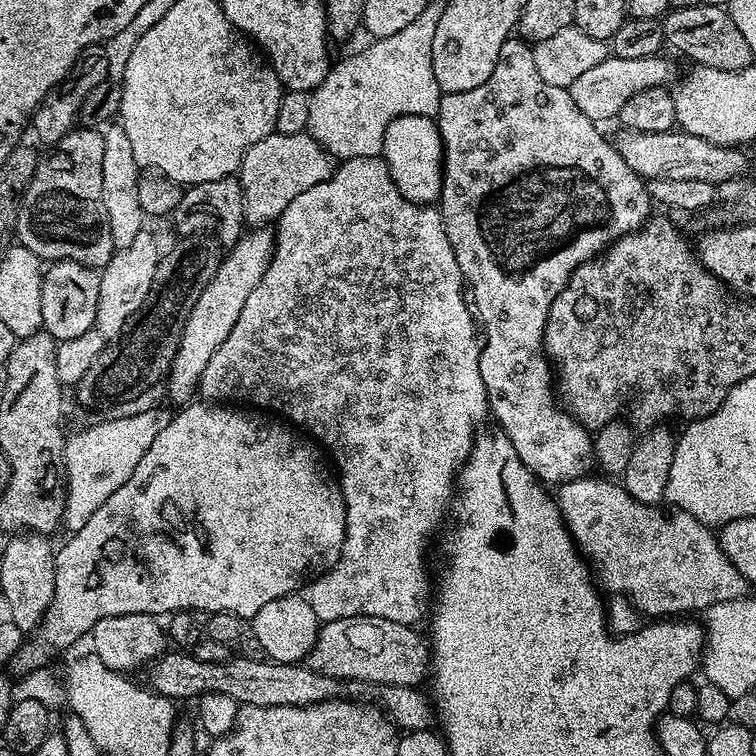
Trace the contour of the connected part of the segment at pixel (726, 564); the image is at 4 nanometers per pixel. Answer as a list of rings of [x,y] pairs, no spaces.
[[[596,474],[565,480],[558,492],[564,525],[586,557],[599,587],[608,594],[627,596],[645,617],[676,618],[681,614],[700,614],[711,604],[742,600],[749,595],[750,585],[742,574],[738,574],[730,558],[726,558],[719,535],[709,525],[686,514],[686,510],[663,503],[643,504],[624,489],[623,483]]]

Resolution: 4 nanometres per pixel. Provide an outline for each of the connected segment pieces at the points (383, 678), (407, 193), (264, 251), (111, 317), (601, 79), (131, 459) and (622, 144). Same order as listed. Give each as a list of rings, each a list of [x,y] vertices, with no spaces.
[[[355,616],[354,618],[338,618],[325,620],[319,625],[314,646],[306,657],[306,667],[323,676],[329,676],[341,682],[348,680],[365,680],[375,686],[406,686],[415,688],[425,683],[430,672],[430,644],[416,633],[411,624],[390,622],[386,618],[373,616]]]
[[[399,116],[386,126],[382,159],[388,163],[398,190],[410,202],[435,205],[444,185],[444,143],[435,119],[431,116]]]
[[[256,226],[245,231],[238,242],[227,249],[224,261],[218,266],[218,274],[210,278],[210,286],[202,290],[198,302],[194,302],[194,310],[190,310],[190,318],[186,318],[178,350],[168,368],[168,396],[176,406],[187,405],[197,395],[202,370],[206,370],[210,358],[214,358],[214,350],[230,338],[230,330],[234,330],[234,322],[238,322],[238,314],[242,314],[246,298],[250,298],[250,294],[254,294],[254,286],[262,282],[262,274],[266,274],[275,249],[276,232],[268,226]]]
[[[149,229],[139,232],[129,246],[117,249],[104,269],[101,269],[101,286],[98,290],[98,308],[95,328],[105,336],[114,338],[126,326],[126,322],[140,311],[142,302],[146,302],[146,294],[150,294],[150,285],[157,266],[160,264],[162,250],[158,248],[155,238]]]
[[[661,54],[650,58],[618,58],[609,55],[608,59],[598,62],[598,66],[585,70],[579,78],[574,78],[570,89],[574,106],[578,106],[578,110],[582,110],[586,118],[597,122],[608,120],[611,116],[612,119],[619,117],[622,106],[626,106],[626,102],[630,102],[634,94],[673,83],[672,64],[666,56]]]
[[[144,408],[141,412],[132,412],[129,416],[116,416],[113,420],[100,420],[81,432],[76,432],[64,441],[64,477],[68,486],[68,497],[64,507],[63,527],[69,533],[82,530],[94,510],[104,502],[124,482],[132,479],[134,466],[142,462],[142,454],[158,438],[162,430],[172,421],[173,413],[164,408]]]
[[[620,130],[614,136],[614,143],[618,154],[626,158],[626,166],[644,177],[645,181],[658,178],[694,178],[698,182],[710,182],[719,186],[728,179],[743,177],[749,171],[748,160],[740,153],[743,151],[739,147],[715,144],[683,130],[658,134]]]

